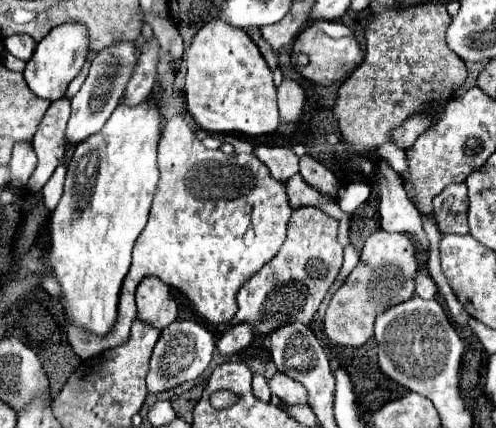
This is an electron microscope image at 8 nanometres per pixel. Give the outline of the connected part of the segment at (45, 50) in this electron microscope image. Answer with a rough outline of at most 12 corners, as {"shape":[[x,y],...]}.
{"shape":[[59,25],[23,71],[37,97],[57,101],[81,73],[87,29]]}

